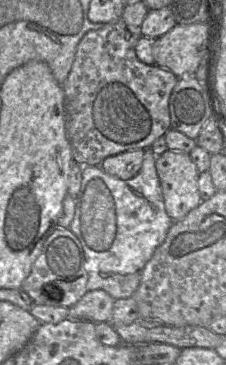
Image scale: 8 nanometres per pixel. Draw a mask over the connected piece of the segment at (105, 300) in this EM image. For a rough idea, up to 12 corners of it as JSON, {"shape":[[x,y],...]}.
{"shape":[[104,290],[87,291],[68,318],[109,323],[114,301]]}

